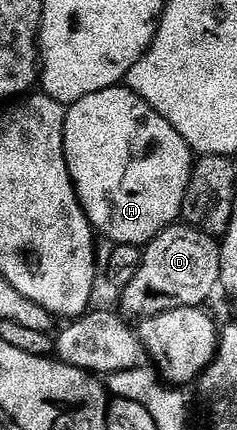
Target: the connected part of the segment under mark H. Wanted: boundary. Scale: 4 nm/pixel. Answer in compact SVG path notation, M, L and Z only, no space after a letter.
M117 86L106 90L98 90L94 94L86 94L86 98L82 98L78 102L67 105L64 114L64 153L70 170L70 178L76 183L76 193L80 199L80 205L84 208L84 213L88 216L88 221L92 223L93 229L101 237L104 235L106 239L112 240L113 245L138 244L147 246L158 233L181 219L186 190L190 186L190 178L194 167L192 147L188 145L186 138L182 138L182 134L178 134L178 130L174 130L174 126L170 126L170 122L166 122L166 118L162 118L162 114L158 114L158 110L151 108L142 97L134 94L131 88Z

